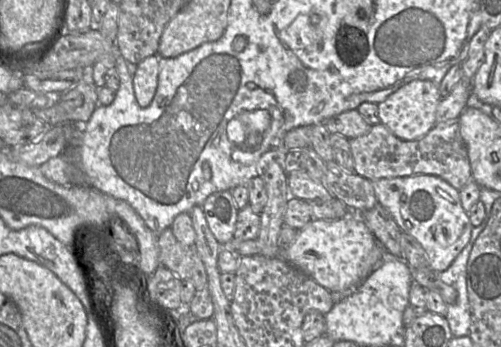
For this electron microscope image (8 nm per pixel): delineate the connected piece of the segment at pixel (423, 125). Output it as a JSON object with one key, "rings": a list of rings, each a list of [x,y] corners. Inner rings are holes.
{"rings":[[[412,80],[378,103],[378,116],[396,137],[410,141],[426,135],[436,124],[436,111],[441,101],[439,85],[428,80]]]}

